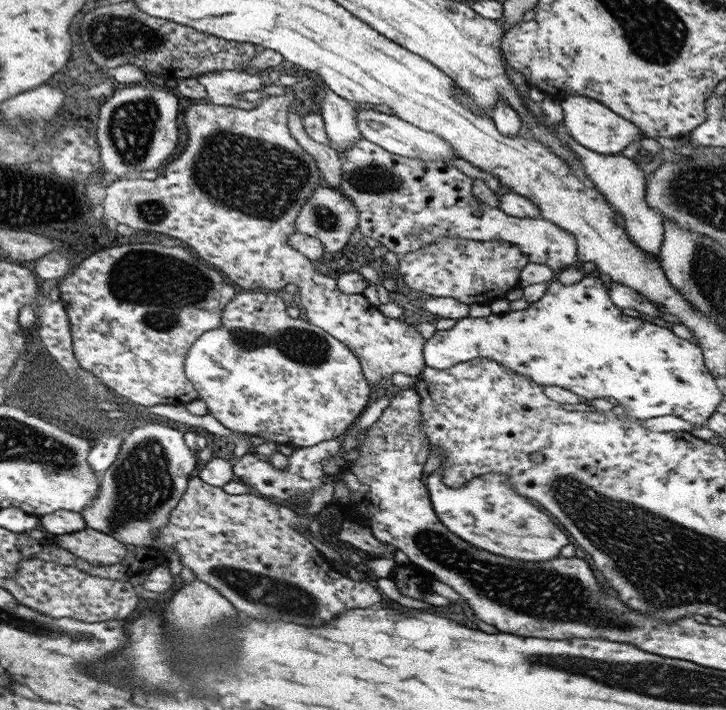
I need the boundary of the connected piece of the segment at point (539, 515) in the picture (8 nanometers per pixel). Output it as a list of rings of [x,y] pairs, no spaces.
[[[443,466],[435,469],[425,482],[433,513],[451,534],[467,544],[495,556],[521,560],[521,563],[551,560],[559,555],[565,544],[569,544],[567,536],[549,516],[527,502],[525,496],[510,489],[504,475],[488,473],[465,482],[459,488],[447,488],[440,478]]]

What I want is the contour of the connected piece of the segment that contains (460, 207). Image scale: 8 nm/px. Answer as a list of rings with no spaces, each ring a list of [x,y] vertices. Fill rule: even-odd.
[[[363,138],[337,155],[341,159],[339,191],[357,208],[360,233],[363,238],[377,240],[387,252],[401,256],[441,237],[497,239],[515,244],[529,263],[545,264],[555,271],[577,265],[577,246],[571,233],[545,219],[515,218],[483,204],[471,194],[472,179],[451,163],[397,156]]]

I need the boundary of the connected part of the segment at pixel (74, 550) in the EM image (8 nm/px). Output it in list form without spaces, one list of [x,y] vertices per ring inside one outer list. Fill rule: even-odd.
[[[87,527],[69,534],[54,535],[52,538],[59,547],[91,566],[119,564],[125,556],[131,555],[123,543]]]

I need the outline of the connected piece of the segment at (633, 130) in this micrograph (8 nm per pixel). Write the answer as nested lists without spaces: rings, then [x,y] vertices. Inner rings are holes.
[[[566,96],[560,101],[559,106],[563,111],[562,123],[569,136],[581,144],[583,148],[601,155],[617,155],[631,142],[642,137],[641,130],[631,124],[629,120],[617,117],[599,102],[593,101],[587,96]]]

